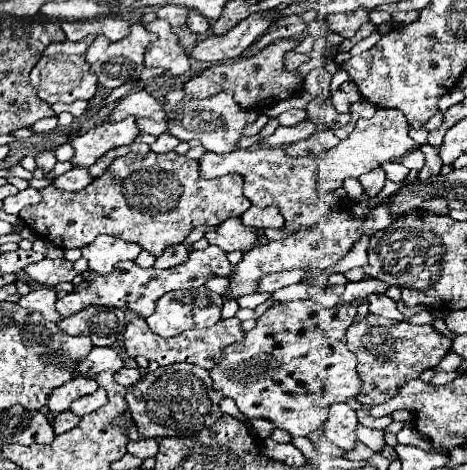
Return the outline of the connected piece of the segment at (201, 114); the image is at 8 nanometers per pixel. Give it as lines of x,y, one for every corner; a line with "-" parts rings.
180,90
168,92
164,100
164,110
168,112
168,132
176,134
182,142
188,142
190,138
198,138
206,150
212,150
216,154
228,154
238,148
240,138
244,136
244,128
254,124
258,118
256,110
244,110
232,100
232,92
222,90
210,98
204,100
184,100
180,96

